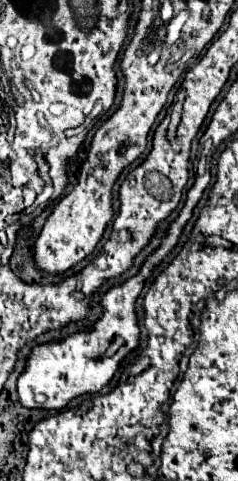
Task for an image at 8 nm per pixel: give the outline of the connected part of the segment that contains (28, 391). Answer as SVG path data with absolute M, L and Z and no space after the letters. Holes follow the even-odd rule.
M207 171L202 176L197 176L194 185L188 189L186 193L186 203L180 209L178 217L170 223L166 235L162 237L160 247L148 255L148 259L144 261L144 265L140 267L140 271L126 279L120 285L114 285L110 289L106 289L102 293L100 305L102 305L102 317L90 327L90 329L82 329L76 331L60 341L48 341L48 343L40 343L36 347L32 347L28 359L26 359L26 369L24 373L18 377L18 395L20 395L20 403L24 407L30 409L62 409L68 405L70 399L82 395L82 393L96 393L100 391L104 385L110 383L110 379L114 377L120 361L138 345L138 335L140 329L136 325L136 313L134 313L134 303L136 297L140 295L144 281L150 277L152 269L172 251L172 247L176 245L182 227L186 225L186 221L192 217L192 211L196 207L196 203L200 201L206 185L209 184L211 175ZM114 337L120 337L120 347L110 355L110 343Z

